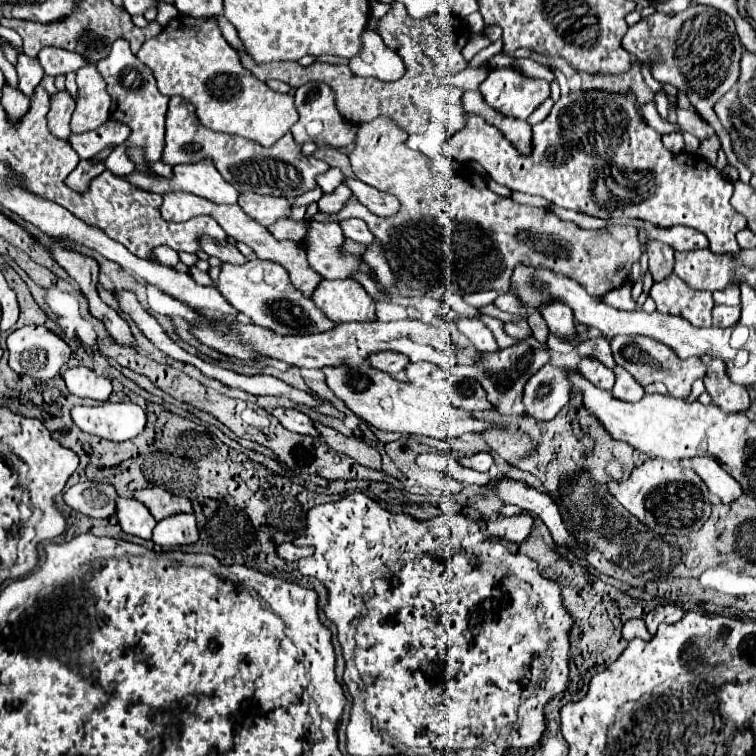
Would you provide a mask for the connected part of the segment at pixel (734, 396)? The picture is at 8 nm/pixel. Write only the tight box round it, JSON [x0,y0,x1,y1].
[704,359,750,412]

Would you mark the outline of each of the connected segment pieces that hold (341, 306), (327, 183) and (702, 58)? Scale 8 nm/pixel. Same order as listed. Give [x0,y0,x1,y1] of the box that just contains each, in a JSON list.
[[312,280,376,324],[316,168,344,194],[622,4,744,154]]

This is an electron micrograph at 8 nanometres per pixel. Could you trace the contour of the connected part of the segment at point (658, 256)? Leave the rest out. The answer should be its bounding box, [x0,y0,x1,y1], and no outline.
[648,242,674,280]

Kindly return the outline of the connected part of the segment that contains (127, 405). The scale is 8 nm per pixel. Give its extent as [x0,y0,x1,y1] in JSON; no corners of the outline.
[72,402,146,442]

